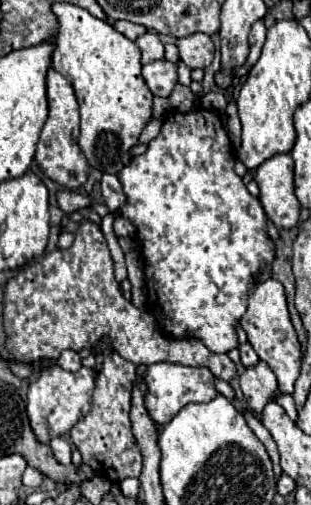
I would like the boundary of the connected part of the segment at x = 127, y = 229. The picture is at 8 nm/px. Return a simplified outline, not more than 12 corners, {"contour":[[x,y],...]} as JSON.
{"contour":[[115,216],[115,236],[133,236],[135,226]]}

